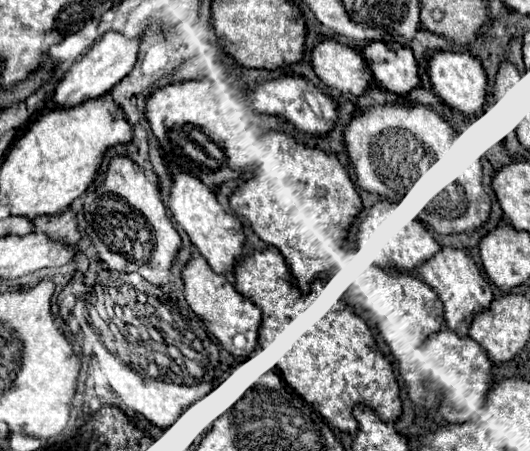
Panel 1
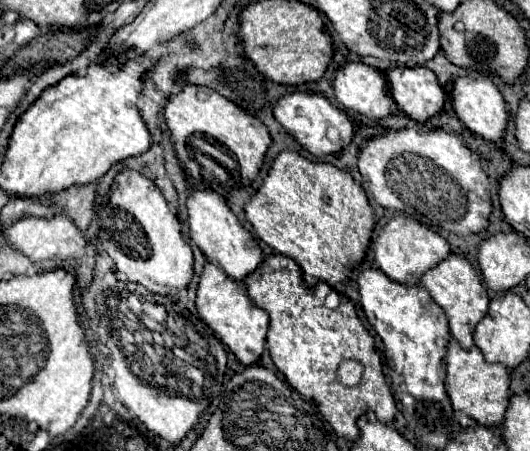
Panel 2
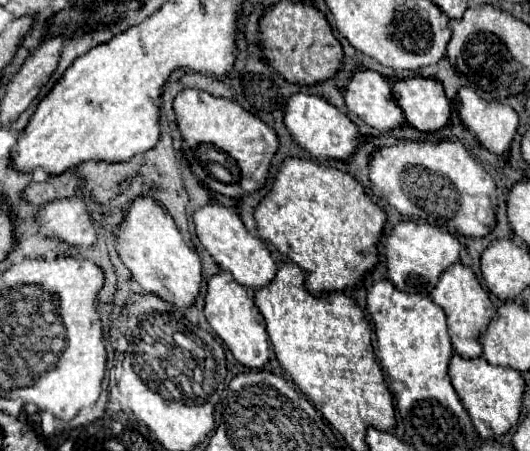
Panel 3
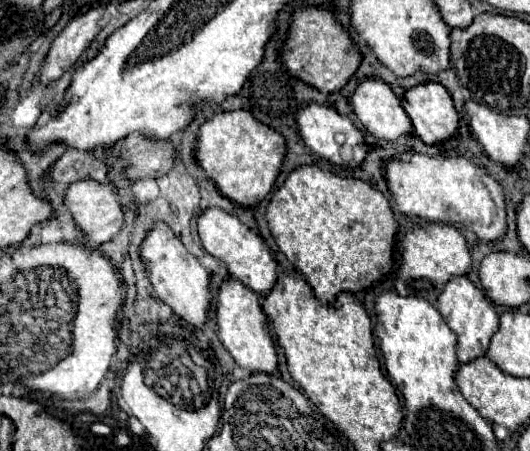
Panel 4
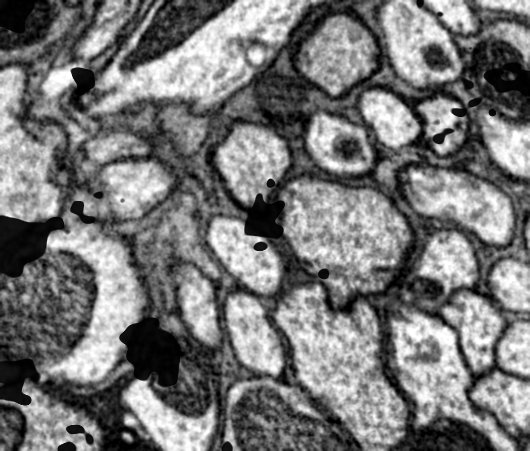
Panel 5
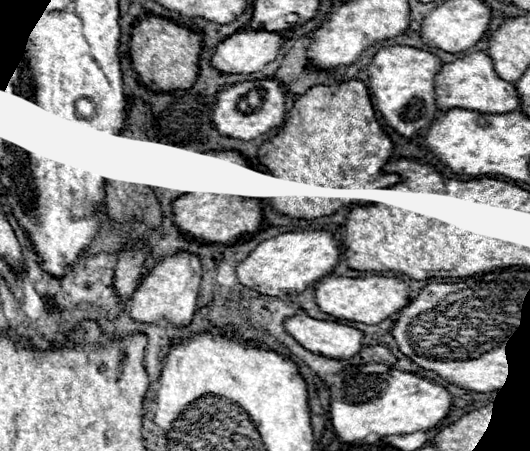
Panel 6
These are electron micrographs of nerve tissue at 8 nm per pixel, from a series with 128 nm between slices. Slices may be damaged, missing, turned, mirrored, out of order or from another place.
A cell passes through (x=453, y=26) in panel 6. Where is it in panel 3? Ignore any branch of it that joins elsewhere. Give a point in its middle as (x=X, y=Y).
(x=508, y=269)

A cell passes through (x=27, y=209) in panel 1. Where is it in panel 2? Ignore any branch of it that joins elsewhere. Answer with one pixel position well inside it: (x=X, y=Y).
(x=81, y=126)

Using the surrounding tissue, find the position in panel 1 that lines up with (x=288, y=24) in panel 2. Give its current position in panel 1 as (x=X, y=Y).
(x=276, y=11)

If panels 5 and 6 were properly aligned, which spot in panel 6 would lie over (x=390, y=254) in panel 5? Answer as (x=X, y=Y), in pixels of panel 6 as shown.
(x=353, y=127)

